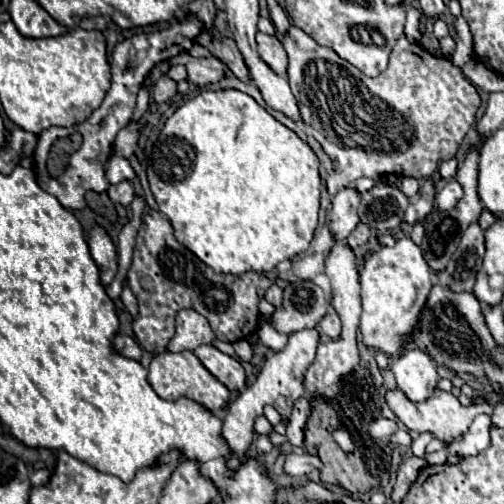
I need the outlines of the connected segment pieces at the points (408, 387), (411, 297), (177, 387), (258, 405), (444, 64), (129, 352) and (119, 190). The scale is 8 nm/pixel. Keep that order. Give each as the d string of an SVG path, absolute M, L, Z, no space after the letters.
M420 349L404 351L398 359L392 361L390 369L396 375L398 387L414 403L430 397L440 379L436 373L436 361Z
M410 237L396 239L394 247L380 247L364 261L360 271L360 283L360 331L364 345L398 357L404 351L402 345L410 343L410 335L418 325L418 315L432 289L432 271L426 265L420 247Z
M164 351L164 353L154 355L148 367L148 383L154 387L154 391L162 399L168 399L168 401L174 401L178 397L188 397L188 399L202 403L216 415L224 415L228 407L230 391L200 363L200 359L192 351L180 351L180 353Z
M312 329L292 333L290 339L288 339L286 349L278 351L278 353L272 353L266 359L266 365L262 367L262 371L260 371L258 379L254 381L254 385L248 387L244 393L240 393L240 397L236 401L230 403L228 415L224 419L224 439L228 441L230 451L232 451L232 457L228 459L230 469L236 469L240 465L242 457L246 455L246 451L250 447L250 441L252 441L252 433L254 433L254 419L258 415L262 415L264 405L272 405L282 415L284 421L290 419L290 411L292 411L294 401L304 395L302 379L304 379L306 367L314 361L318 339L320 339L318 331L312 331Z
M290 25L284 33L282 45L290 59L288 81L300 103L304 131L306 135L316 137L334 161L334 171L326 179L332 195L342 187L352 185L360 177L378 179L382 175L402 175L428 179L442 161L456 155L462 139L476 121L482 101L476 87L464 77L462 69L456 67L450 57L436 57L420 43L410 43L406 35L396 41L390 53L390 63L378 77L362 75L362 71L358 71L354 65L340 59L338 53L318 45L310 35L294 25Z
M116 335L114 347L118 353L122 353L124 357L130 357L130 359L140 359L140 355L142 355L140 345L130 335Z
M122 181L118 185L110 185L108 187L108 195L114 203L120 203L120 205L130 205L130 201L134 199L134 187L130 181Z

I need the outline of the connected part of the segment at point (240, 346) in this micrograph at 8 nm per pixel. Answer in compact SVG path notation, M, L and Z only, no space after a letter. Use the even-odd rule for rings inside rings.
M240 339L233 344L236 356L242 360L249 362L253 357L252 346L248 343L246 339Z

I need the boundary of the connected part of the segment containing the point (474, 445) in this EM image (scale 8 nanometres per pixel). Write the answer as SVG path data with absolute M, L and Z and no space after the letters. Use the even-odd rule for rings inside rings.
M478 415L468 427L466 435L462 435L462 439L454 439L448 451L452 455L478 455L490 445L490 425L492 421L488 415Z

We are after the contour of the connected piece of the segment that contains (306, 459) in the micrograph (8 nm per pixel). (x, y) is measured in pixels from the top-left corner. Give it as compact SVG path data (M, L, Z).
M288 453L284 463L284 471L288 475L306 475L312 469L320 469L320 467L322 467L322 461L310 453Z

